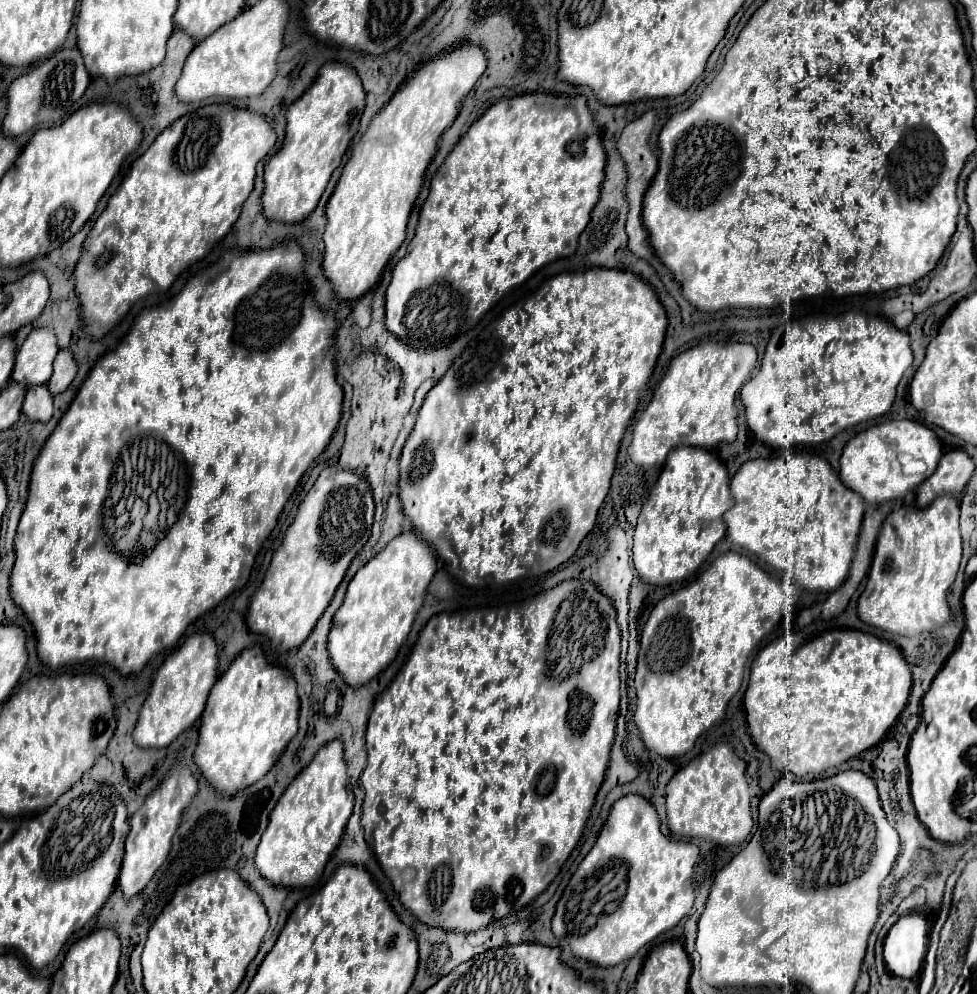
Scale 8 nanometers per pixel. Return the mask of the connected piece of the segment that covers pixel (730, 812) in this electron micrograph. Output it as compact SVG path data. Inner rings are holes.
M720 743L692 759L666 787L668 827L682 837L698 837L716 845L740 845L752 831L746 763L730 743Z

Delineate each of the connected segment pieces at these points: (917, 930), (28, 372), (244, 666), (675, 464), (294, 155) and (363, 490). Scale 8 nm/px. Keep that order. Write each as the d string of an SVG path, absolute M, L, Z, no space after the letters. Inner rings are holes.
M920 913L900 917L886 935L886 967L892 975L914 977L928 949L928 923Z
M50 327L34 329L18 349L12 379L28 387L48 383L48 379L52 377L52 363L58 351L58 341Z
M260 645L244 649L210 691L194 753L198 769L222 795L232 795L260 781L296 735L298 709L300 699L292 675L270 665Z
M676 447L642 507L634 531L634 567L644 583L670 585L688 579L726 535L724 513L732 509L724 463L702 447Z
M326 63L312 87L296 99L286 113L286 137L282 149L264 165L264 215L272 221L298 223L306 219L324 193L334 169L358 131L366 93L358 73L346 63Z
M340 467L322 469L250 601L246 615L250 631L266 635L280 651L298 647L328 607L350 561L370 539L372 519L374 501L368 481Z

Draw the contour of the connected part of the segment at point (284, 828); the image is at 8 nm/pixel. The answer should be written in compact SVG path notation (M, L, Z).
M340 739L326 743L310 761L308 767L304 767L296 779L288 785L288 789L278 799L274 811L270 813L268 829L264 831L258 851L256 851L256 867L270 883L280 887L310 887L320 877L328 857L338 847L340 837L346 829L346 823L352 815L354 807L354 793L348 783L346 773L346 761L344 761L344 743Z

